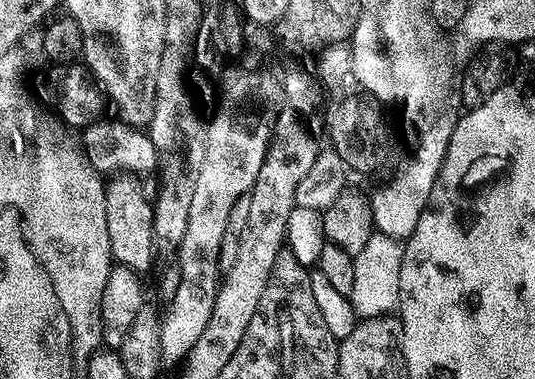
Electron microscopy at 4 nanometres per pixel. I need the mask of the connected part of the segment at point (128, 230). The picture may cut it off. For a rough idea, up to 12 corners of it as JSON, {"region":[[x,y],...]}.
{"region":[[136,175],[106,183],[112,259],[143,276],[155,208]]}

